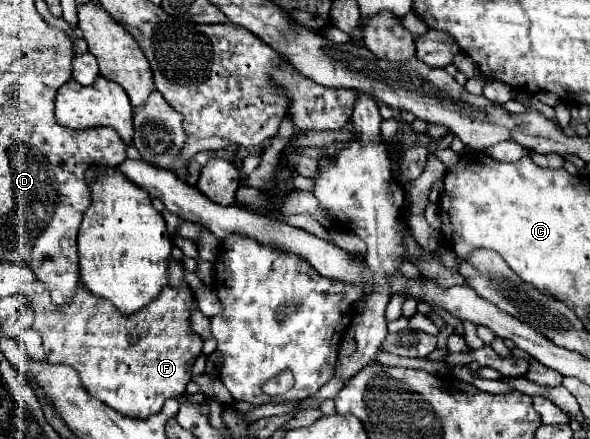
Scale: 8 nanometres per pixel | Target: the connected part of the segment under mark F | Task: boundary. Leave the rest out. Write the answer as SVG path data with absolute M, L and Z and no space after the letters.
M168 260L168 284L162 288L154 304L142 308L142 312L134 312L134 316L122 316L110 300L102 300L90 294L80 284L78 292L72 296L72 302L56 306L50 300L48 290L34 292L28 296L32 308L36 312L36 328L44 340L44 352L50 364L66 364L72 366L84 384L84 388L94 396L100 398L104 404L114 408L120 414L130 418L148 418L158 414L168 398L180 398L186 392L186 384L190 382L190 368L194 366L196 358L202 352L202 338L190 326L190 316L194 312L192 290L184 280L184 262L182 260Z

